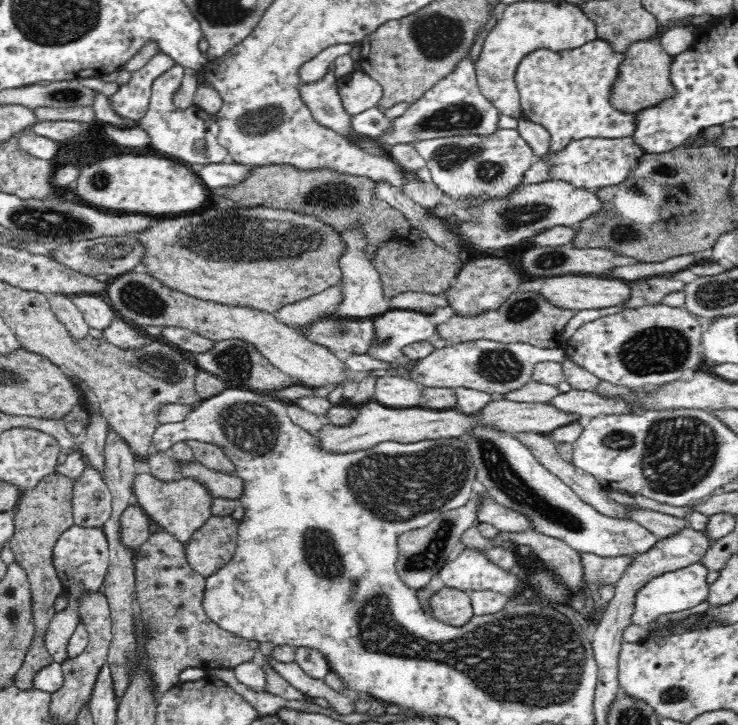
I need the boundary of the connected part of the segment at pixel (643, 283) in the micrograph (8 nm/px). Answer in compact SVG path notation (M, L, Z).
M671 275L650 277L647 279L628 281L632 287L632 298L624 305L630 308L661 304L662 299L672 292L684 291L687 283L674 279Z

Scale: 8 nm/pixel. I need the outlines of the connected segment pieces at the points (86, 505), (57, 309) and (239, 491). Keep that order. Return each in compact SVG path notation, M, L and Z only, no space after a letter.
M92 463L85 467L78 478L72 480L71 505L73 508L74 524L83 527L102 527L112 514L112 492L105 484L103 472L96 469Z
M61 294L48 296L50 306L62 324L68 329L73 340L84 340L89 336L89 324L83 317L83 312L68 296Z
M177 462L177 464L182 469L182 478L200 480L207 485L215 498L238 500L245 494L245 481L238 475L231 476L231 474L216 472L198 462L192 462L192 464Z

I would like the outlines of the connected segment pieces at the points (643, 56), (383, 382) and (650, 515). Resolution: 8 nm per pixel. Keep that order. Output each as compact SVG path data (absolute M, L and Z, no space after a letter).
M658 28L658 34L648 42L636 42L624 52L624 62L620 66L618 82L612 88L610 103L620 111L638 112L642 109L660 106L662 102L676 96L676 85L672 83L672 60L673 56L668 54L659 43L660 34L666 29Z
M380 376L377 378L373 400L384 407L412 409L424 407L423 390L418 384L402 376Z
M632 510L632 520L638 521L640 525L653 532L659 539L663 539L680 530L688 529L690 521L685 518L678 518L655 510Z

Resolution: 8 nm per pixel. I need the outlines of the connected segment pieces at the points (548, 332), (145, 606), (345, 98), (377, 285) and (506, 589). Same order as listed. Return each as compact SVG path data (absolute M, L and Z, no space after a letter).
M518 289L500 308L478 316L456 316L438 324L437 335L449 344L466 343L471 340L493 340L494 343L523 343L542 349L563 349L563 330L575 311L554 305L548 297L536 290Z
M161 529L152 533L150 540L137 547L135 552L137 616L150 629L144 648L158 698L180 682L179 674L185 668L234 669L254 658L255 651L248 645L248 639L225 631L208 618L202 604L206 577L189 565L180 541Z
M355 70L341 77L337 84L343 107L349 115L354 116L372 107L380 107L382 85L363 70Z
M352 228L348 232L342 232L340 236L347 244L347 249L340 253L338 266L341 268L341 281L339 282L341 299L335 304L332 314L335 318L374 319L376 316L391 310L389 299L383 291L383 284L375 267L371 263L370 255L364 253L362 248L367 245L365 236L361 230Z
M465 548L463 553L454 560L448 560L438 574L445 586L463 591L492 591L508 597L520 592L517 576L508 575L492 564L481 552Z

